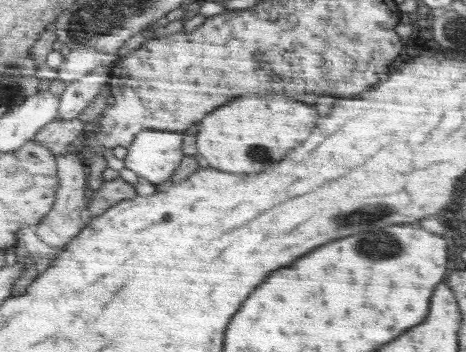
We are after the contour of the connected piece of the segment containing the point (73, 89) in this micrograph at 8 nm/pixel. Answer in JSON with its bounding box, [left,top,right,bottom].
[60,68,109,119]

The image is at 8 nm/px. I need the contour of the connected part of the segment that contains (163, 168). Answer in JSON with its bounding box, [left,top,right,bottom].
[122,130,184,186]

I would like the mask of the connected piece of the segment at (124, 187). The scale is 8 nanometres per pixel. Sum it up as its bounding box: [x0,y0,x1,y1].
[86,176,136,217]

